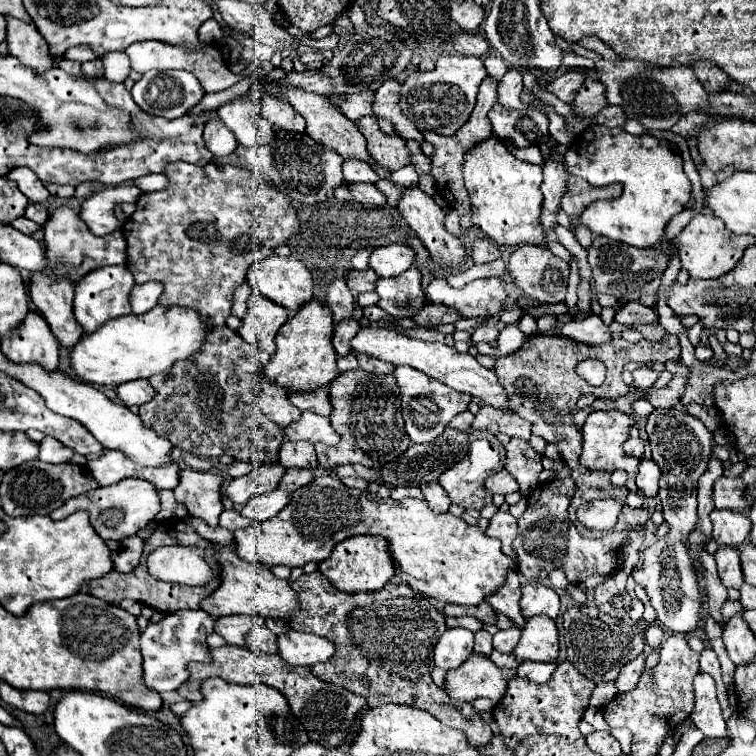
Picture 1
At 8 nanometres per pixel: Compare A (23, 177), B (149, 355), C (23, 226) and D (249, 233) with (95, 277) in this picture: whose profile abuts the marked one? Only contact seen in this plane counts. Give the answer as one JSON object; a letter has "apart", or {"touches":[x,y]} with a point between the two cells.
{"A":"apart","B":{"touches":[107,321]},"C":"apart","D":{"touches":[131,273]}}

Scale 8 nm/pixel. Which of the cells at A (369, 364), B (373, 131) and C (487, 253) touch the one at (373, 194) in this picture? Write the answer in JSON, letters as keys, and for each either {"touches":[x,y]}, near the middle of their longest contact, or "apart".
{"A":"apart","B":"apart","C":"apart"}

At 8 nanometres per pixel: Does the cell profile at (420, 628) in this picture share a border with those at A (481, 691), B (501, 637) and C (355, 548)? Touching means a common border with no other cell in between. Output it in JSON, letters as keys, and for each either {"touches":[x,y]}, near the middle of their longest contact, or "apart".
{"A":{"touches":[455,699]},"B":"apart","C":{"touches":[347,591]}}

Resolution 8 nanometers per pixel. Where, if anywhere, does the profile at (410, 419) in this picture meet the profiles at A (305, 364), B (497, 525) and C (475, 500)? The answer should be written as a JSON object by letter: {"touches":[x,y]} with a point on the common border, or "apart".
{"A":"apart","B":"apart","C":{"touches":[455,415]}}

